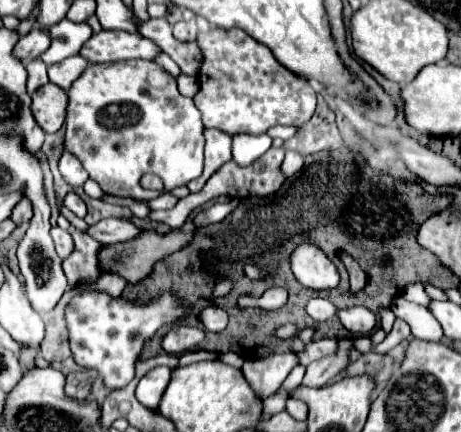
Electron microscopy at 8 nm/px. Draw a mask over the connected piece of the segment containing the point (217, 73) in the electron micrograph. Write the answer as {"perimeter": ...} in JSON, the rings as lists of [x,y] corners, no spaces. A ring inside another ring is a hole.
{"perimeter":[[[213,28],[209,34],[199,34],[197,42],[203,52],[203,66],[199,70],[199,92],[195,94],[195,106],[203,116],[205,128],[219,128],[231,136],[235,134],[263,134],[271,126],[303,126],[315,112],[317,94],[311,84],[285,66],[281,66],[265,44],[257,44],[243,30],[221,30]]]}

